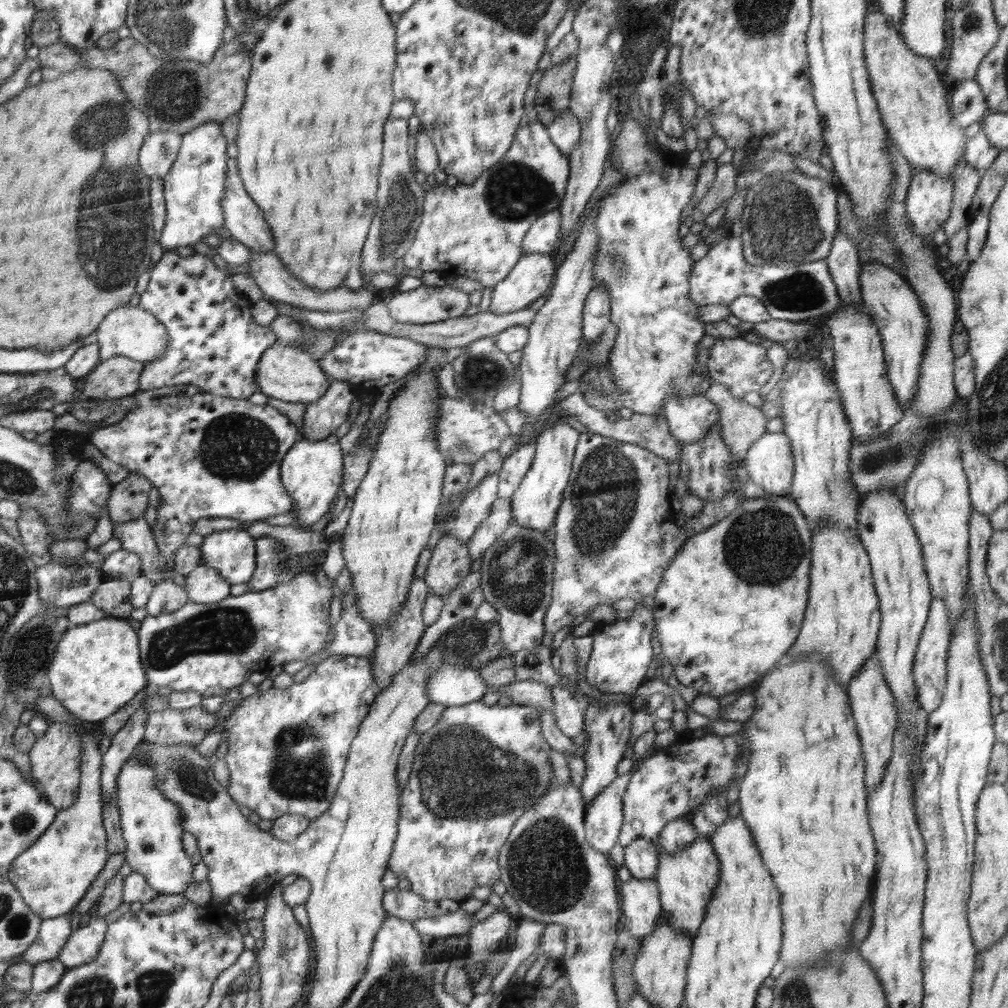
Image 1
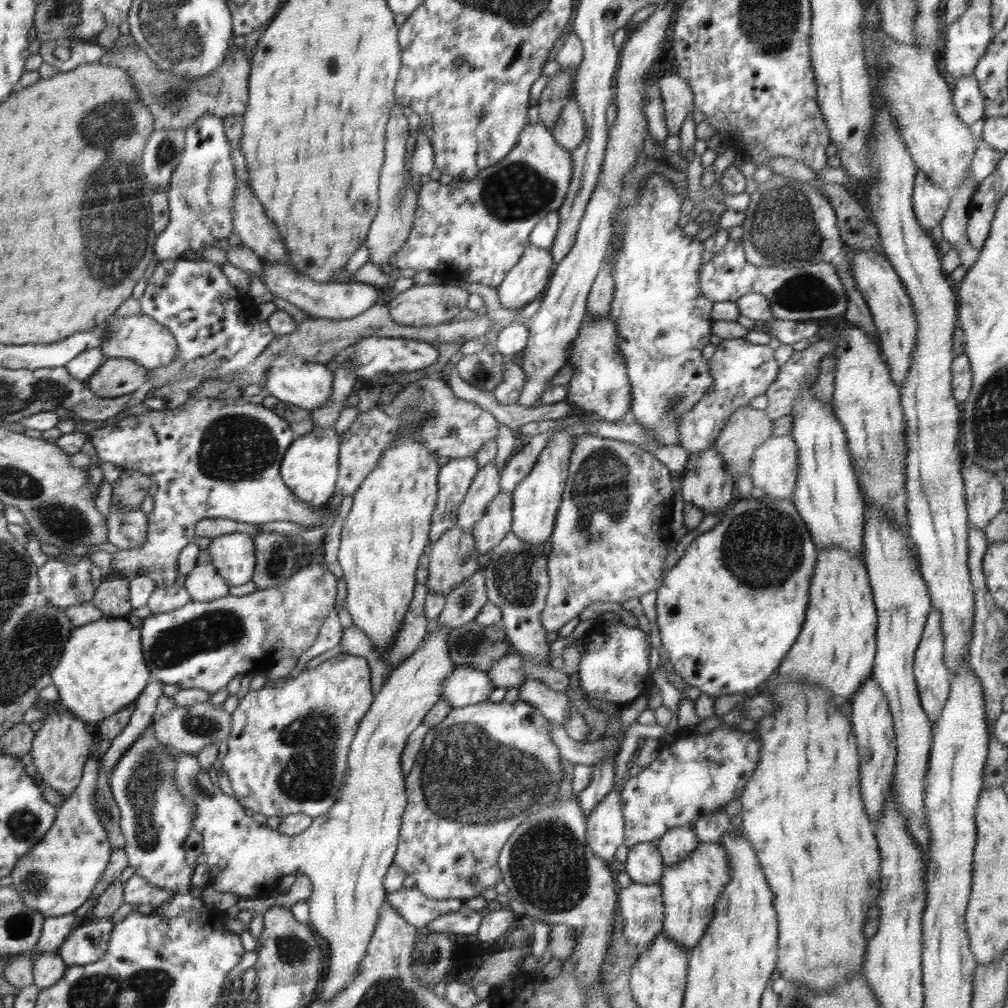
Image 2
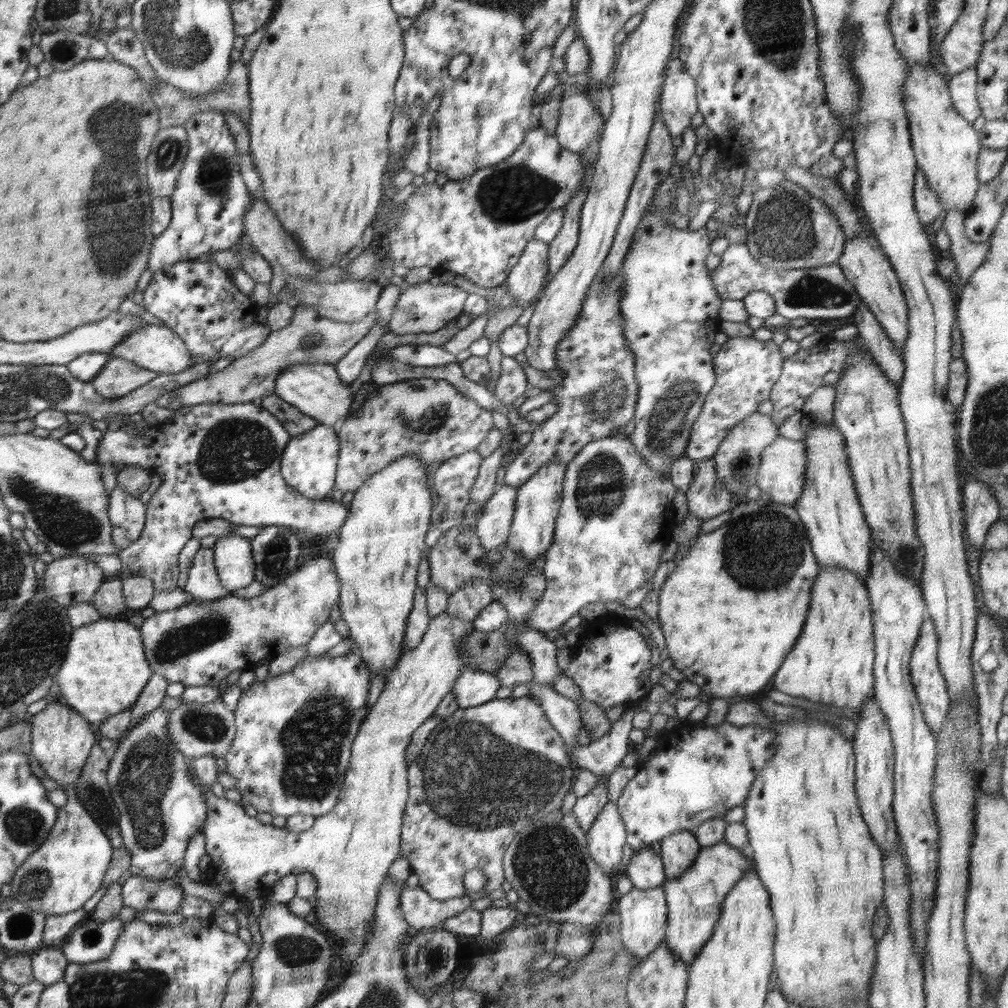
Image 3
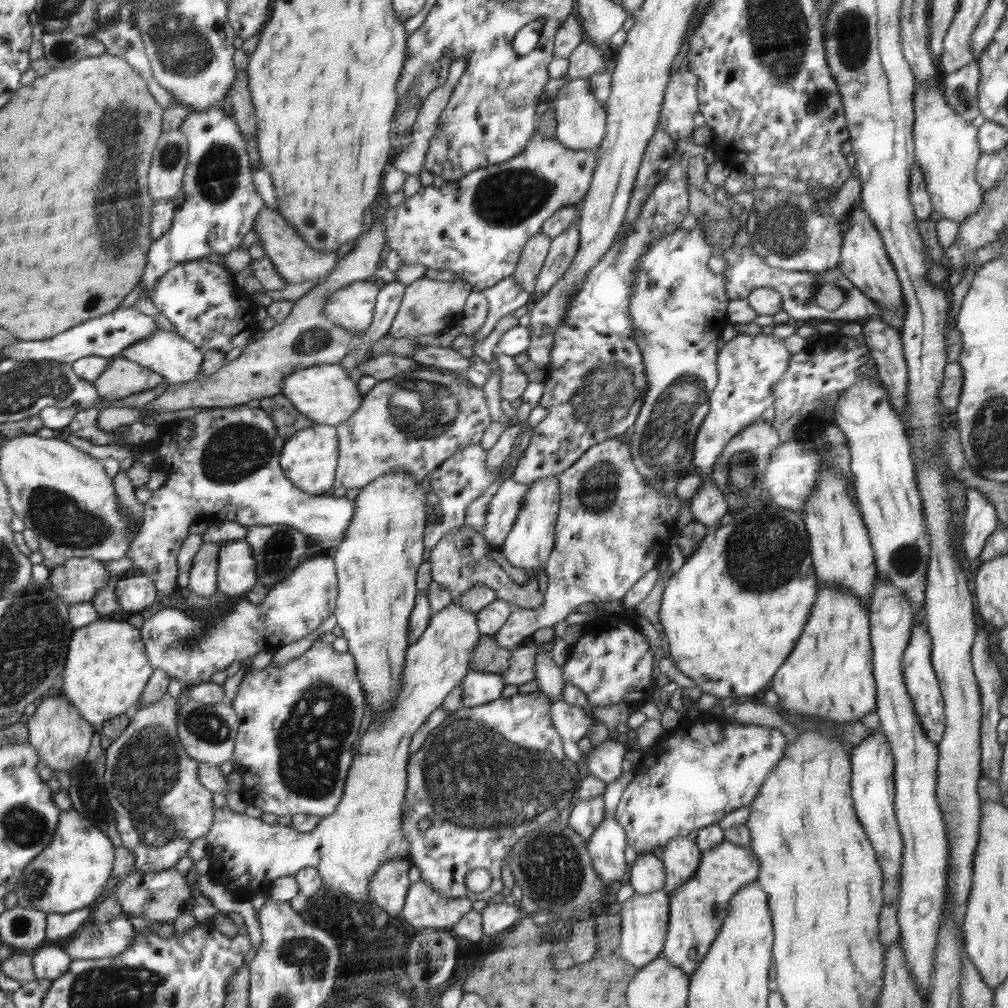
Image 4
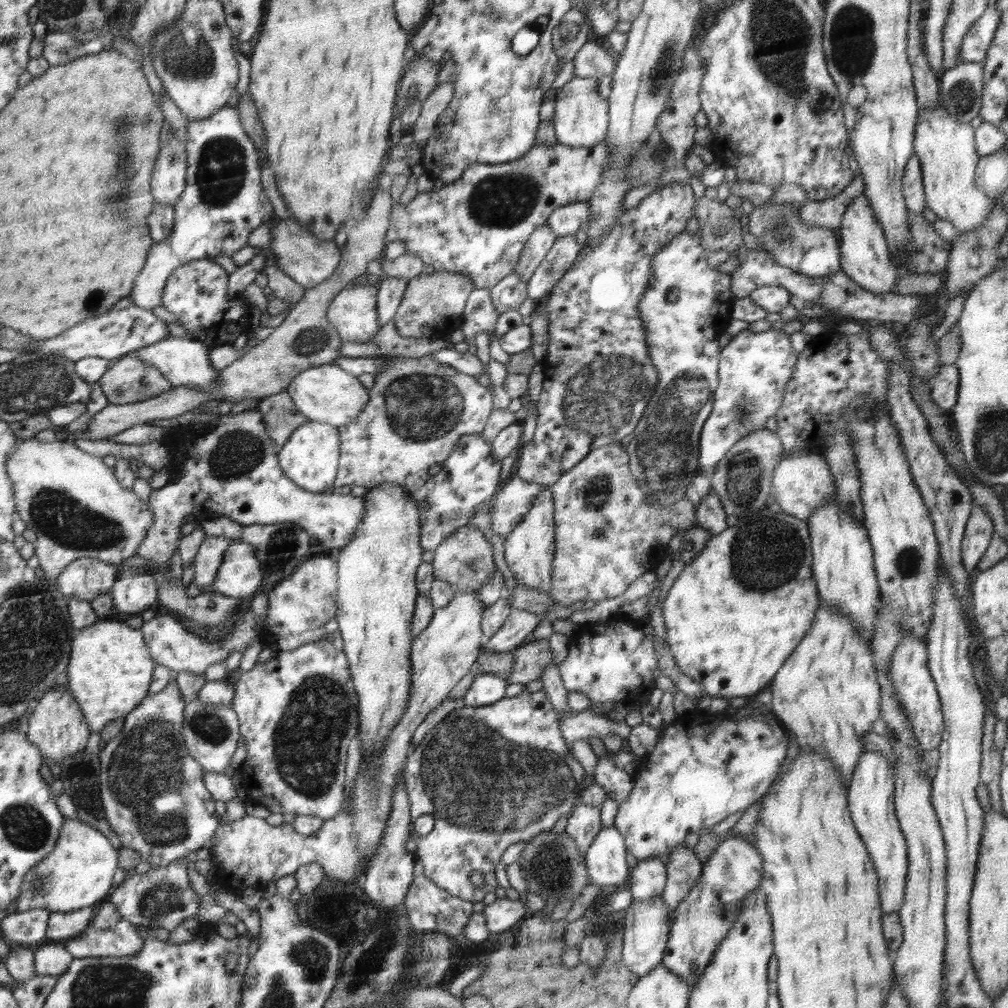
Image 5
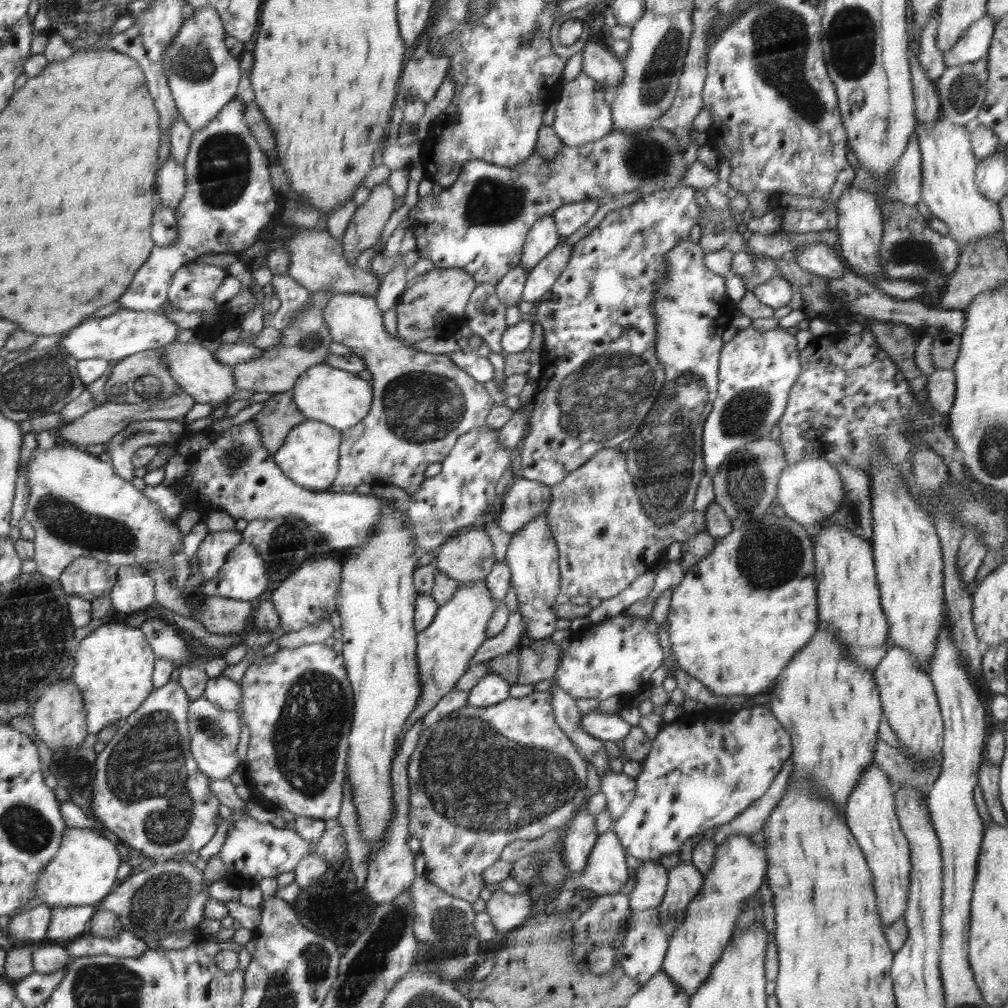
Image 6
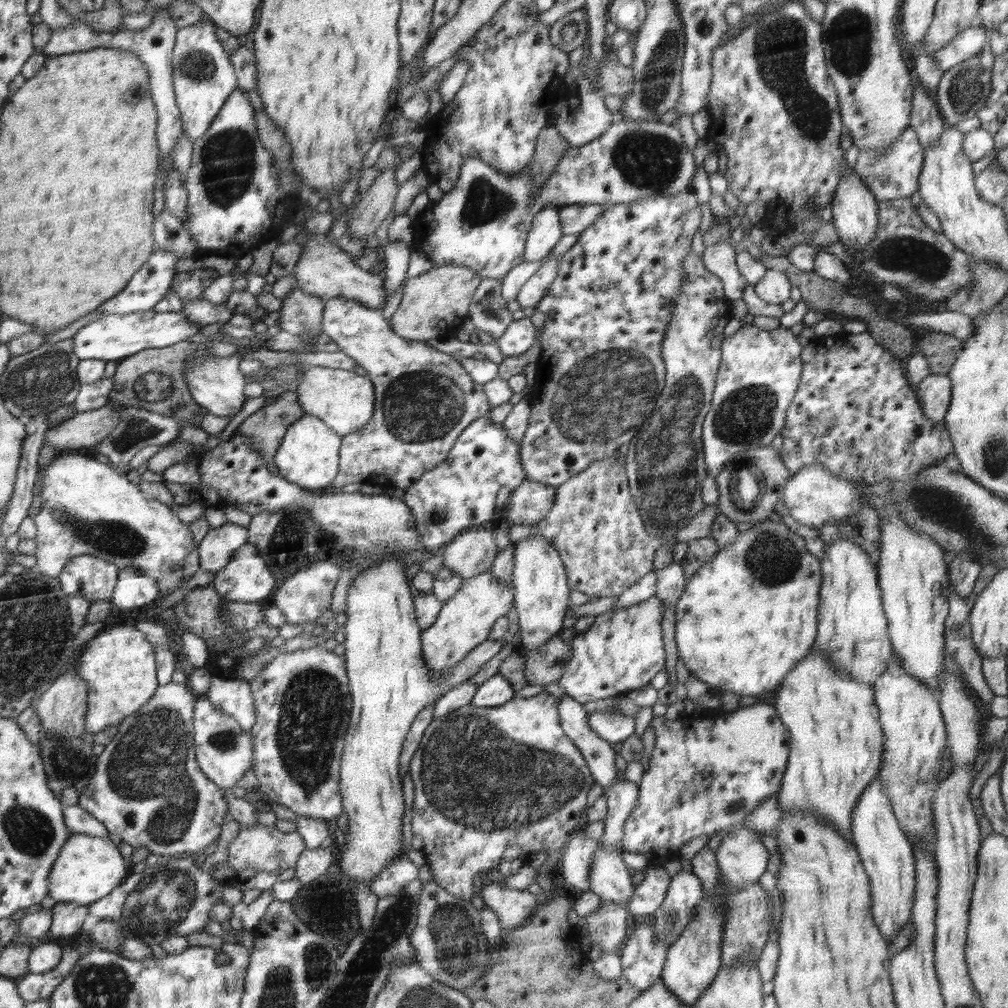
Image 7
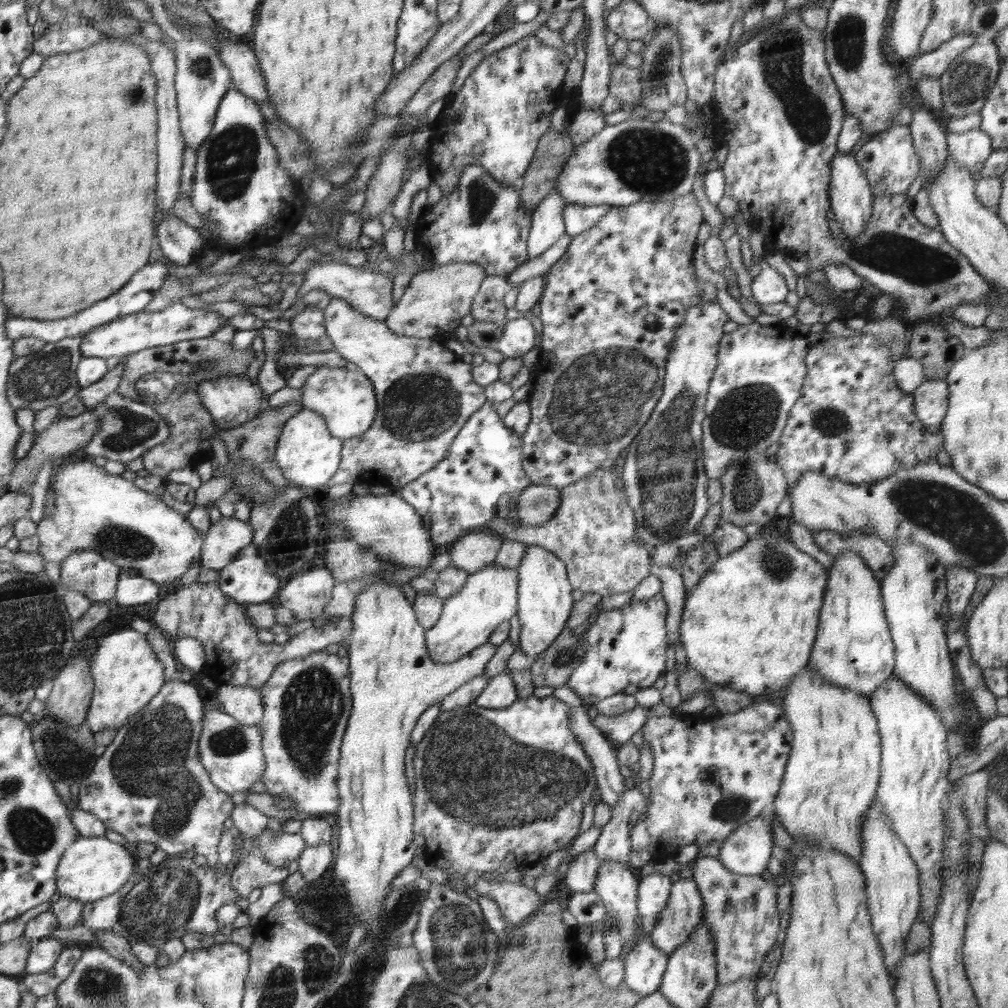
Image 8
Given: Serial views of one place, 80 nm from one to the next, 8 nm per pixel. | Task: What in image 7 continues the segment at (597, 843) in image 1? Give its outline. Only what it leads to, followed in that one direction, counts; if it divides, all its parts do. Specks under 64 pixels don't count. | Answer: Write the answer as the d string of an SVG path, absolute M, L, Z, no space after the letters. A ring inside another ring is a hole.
M607 846L597 849L590 867L589 890L601 900L610 900L628 909L635 885L621 854L622 851Z

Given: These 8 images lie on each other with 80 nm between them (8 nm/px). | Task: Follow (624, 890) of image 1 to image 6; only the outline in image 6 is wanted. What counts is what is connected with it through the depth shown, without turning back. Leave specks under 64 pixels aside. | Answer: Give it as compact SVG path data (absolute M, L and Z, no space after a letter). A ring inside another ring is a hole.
M658 906L642 912L632 912L628 916L627 931L624 933L623 944L620 948L622 960L619 964L626 975L642 986L646 984L647 980L650 980L651 976L661 971L668 947L669 938L659 924Z

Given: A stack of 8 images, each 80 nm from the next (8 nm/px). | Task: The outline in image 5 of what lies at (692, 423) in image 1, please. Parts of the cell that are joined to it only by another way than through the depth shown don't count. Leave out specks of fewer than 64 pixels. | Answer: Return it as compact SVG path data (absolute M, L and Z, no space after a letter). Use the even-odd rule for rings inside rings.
M745 329L731 338L731 341L719 351L718 380L719 384L712 393L712 412L702 427L699 438L699 470L700 475L711 475L724 455L743 436L756 432L766 426L768 418L776 415L783 401L786 384L792 378L797 353L792 349L790 337L782 330L770 329L766 332L752 332Z

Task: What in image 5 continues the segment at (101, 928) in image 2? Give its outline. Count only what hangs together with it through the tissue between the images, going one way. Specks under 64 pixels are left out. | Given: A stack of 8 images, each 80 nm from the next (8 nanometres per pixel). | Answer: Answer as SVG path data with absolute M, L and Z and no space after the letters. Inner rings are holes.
M121 918L118 924L102 930L92 924L66 944L74 960L88 958L119 958L136 954L145 940L138 935L137 928Z

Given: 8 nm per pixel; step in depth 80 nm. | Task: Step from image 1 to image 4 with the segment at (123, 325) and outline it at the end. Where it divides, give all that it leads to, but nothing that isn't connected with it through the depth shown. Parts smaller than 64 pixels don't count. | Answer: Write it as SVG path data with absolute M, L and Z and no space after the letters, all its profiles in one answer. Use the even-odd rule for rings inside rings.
M157 329L152 336L139 340L132 347L125 348L120 356L161 374L172 384L198 380L201 377L199 372L201 372L201 366L204 362L204 353L201 349L195 347L194 344L178 333L162 329Z

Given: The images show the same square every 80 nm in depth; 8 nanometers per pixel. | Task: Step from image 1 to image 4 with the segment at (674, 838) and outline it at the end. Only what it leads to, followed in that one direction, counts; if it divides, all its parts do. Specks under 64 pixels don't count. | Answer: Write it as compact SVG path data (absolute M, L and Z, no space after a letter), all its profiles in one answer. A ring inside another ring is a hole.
M687 836L673 838L663 849L662 862L666 880L663 889L671 894L694 876L703 853L694 840Z

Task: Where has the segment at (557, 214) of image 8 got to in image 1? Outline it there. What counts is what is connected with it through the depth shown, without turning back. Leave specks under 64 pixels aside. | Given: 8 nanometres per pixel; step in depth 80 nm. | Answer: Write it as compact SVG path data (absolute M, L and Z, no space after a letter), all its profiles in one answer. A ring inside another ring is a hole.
M523 254L508 273L508 276L493 286L488 311L502 314L511 313L529 307L540 296L547 294L553 286L556 274L557 259L554 255Z

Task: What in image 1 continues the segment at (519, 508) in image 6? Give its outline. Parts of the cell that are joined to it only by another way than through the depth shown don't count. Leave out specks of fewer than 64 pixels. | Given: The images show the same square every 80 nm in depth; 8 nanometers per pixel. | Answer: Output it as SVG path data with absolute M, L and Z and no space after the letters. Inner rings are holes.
M498 497L490 514L480 523L474 536L468 542L471 560L481 558L508 528L511 519L511 499Z

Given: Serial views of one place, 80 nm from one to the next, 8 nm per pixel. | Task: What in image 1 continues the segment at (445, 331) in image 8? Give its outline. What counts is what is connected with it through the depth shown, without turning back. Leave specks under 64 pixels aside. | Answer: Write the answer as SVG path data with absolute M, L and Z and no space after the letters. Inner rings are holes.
M422 284L414 290L396 293L387 308L399 323L426 324L463 316L470 305L469 294L461 289Z

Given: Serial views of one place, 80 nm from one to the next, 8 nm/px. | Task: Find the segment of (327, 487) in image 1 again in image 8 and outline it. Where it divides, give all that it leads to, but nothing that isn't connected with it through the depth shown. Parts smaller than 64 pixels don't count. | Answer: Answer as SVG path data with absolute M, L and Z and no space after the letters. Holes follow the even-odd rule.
M301 409L285 424L277 446L277 463L290 484L307 487L311 490L331 482L340 468L341 451L344 441L334 435L330 436L328 423L321 414Z

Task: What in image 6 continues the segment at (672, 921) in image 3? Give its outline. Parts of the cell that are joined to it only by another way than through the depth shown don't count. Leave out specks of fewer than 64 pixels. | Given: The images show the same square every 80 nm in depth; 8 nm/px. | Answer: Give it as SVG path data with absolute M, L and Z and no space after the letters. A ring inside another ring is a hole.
M731 834L715 848L712 869L704 876L700 892L686 907L682 924L669 939L661 968L688 996L692 996L710 976L714 965L733 936L733 928L743 909L743 900L759 892L767 873L767 854L748 836Z

